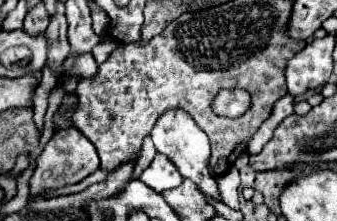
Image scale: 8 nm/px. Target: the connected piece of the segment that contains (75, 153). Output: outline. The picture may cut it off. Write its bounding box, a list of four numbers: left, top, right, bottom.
[29,127,99,197]

